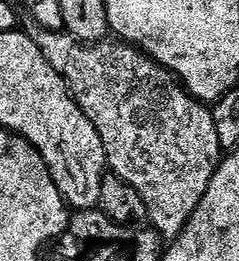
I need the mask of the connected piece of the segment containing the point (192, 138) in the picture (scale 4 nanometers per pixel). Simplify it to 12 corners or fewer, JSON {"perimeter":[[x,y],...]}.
{"perimeter":[[26,27],[177,238],[222,161],[211,109],[119,40]]}

